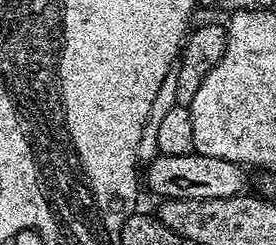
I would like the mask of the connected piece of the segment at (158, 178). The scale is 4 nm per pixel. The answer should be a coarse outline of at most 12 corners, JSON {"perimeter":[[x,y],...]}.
{"perimeter":[[193,152],[144,165],[158,199],[237,197],[247,170]]}

